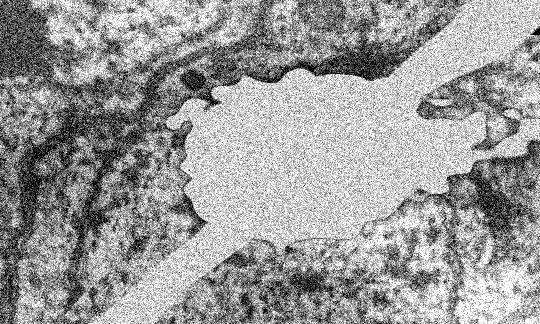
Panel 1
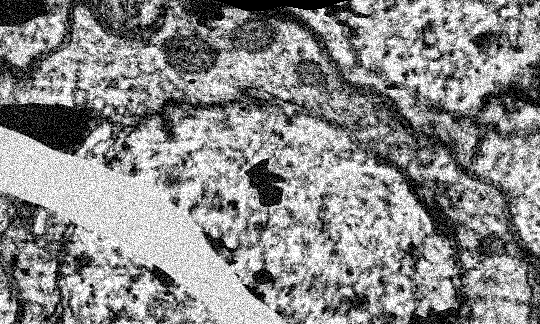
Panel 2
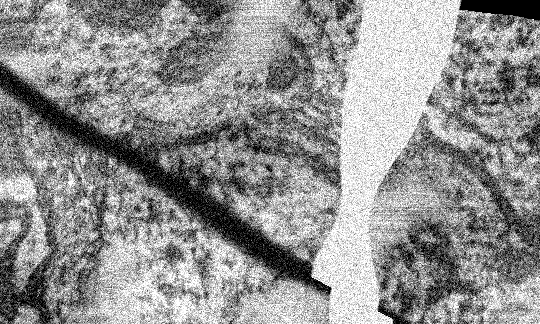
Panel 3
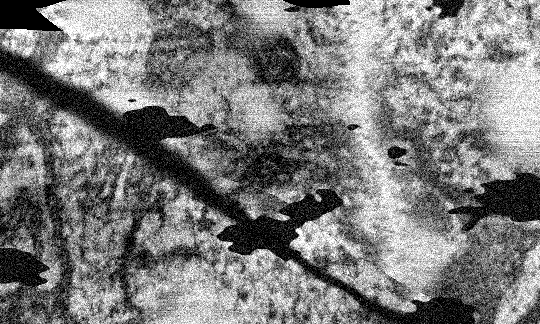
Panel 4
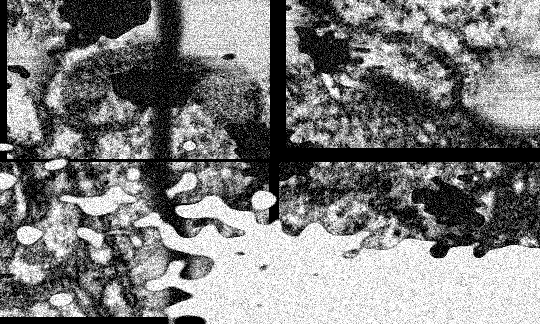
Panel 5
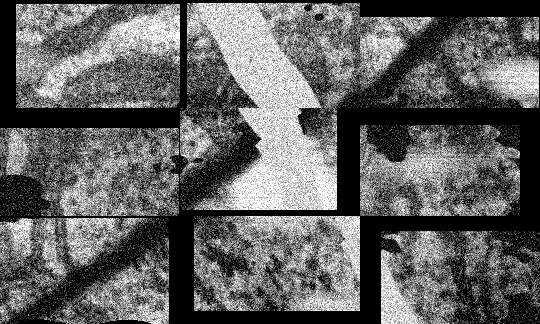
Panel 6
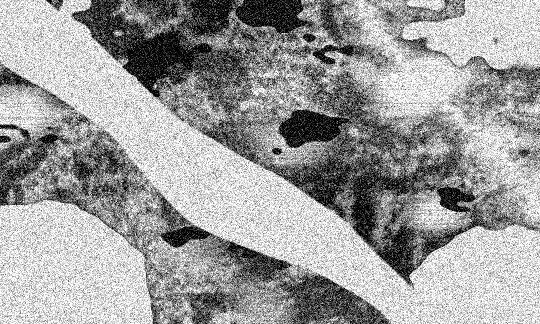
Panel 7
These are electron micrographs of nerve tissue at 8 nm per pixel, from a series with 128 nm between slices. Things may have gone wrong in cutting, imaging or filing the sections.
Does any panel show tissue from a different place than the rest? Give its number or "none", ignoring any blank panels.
none

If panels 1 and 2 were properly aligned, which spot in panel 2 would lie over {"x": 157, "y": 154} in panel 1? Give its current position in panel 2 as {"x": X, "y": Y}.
{"x": 392, "y": 187}

